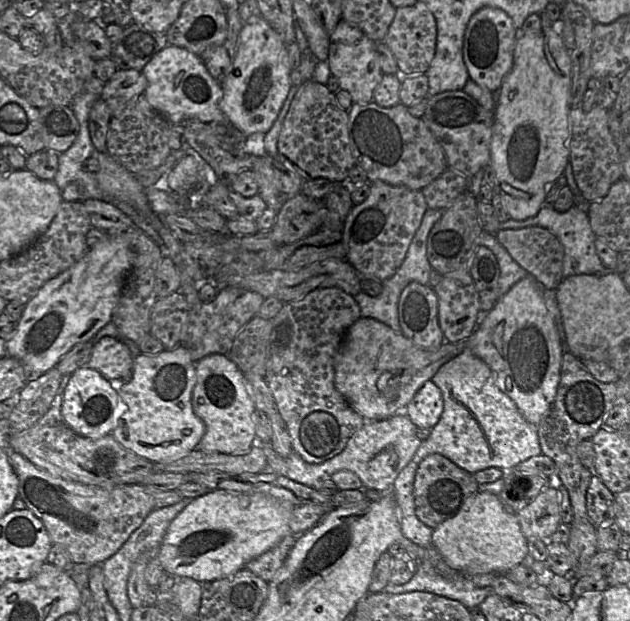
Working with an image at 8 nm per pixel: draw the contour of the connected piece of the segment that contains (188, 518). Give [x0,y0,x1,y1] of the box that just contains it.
[158,490,294,583]

